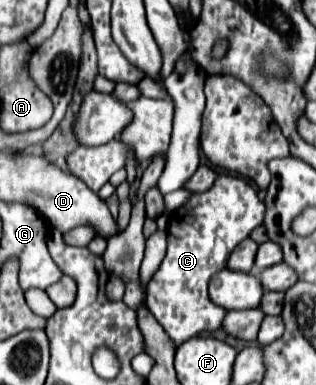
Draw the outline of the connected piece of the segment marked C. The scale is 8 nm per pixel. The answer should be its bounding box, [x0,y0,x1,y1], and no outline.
[147,174,265,346]

